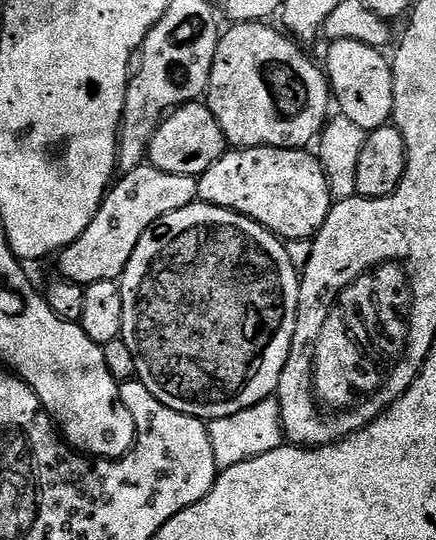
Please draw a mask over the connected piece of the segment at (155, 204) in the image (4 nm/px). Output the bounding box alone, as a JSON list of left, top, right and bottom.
[59,165,198,285]

